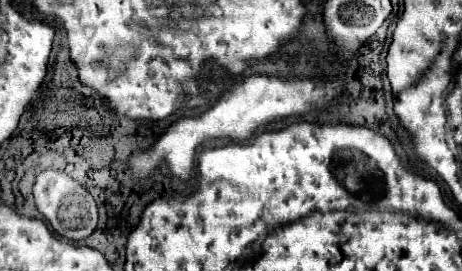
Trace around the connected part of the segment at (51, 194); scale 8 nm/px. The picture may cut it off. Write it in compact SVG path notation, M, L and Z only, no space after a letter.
M46 170L36 178L34 202L38 212L50 222L52 230L62 238L68 238L72 242L82 242L88 236L92 236L92 232L96 230L98 210L94 198L86 192L86 188L82 188L82 184L78 184L76 180L72 180L62 172Z

